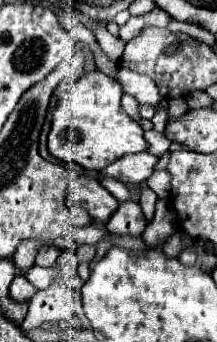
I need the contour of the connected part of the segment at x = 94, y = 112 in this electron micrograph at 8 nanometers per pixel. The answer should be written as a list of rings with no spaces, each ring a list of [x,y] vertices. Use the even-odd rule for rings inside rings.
[[[100,70],[84,74],[64,92],[52,114],[48,152],[65,163],[100,172],[124,154],[146,150],[144,130],[124,112],[120,98],[122,88],[114,78]]]

